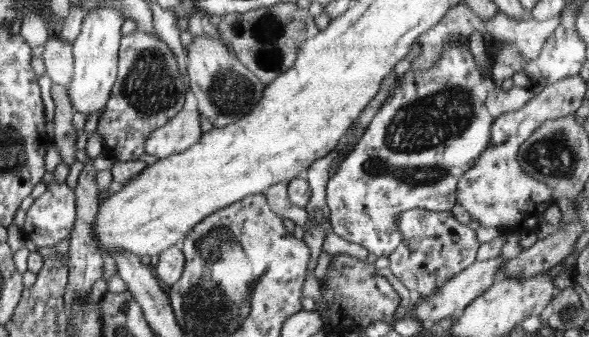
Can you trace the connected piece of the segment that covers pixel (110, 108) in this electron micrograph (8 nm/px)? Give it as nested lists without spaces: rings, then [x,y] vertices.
[[[137,30],[121,37],[117,81],[113,84],[96,130],[104,140],[104,151],[119,161],[138,160],[145,153],[149,135],[164,127],[182,110],[189,89],[167,43]]]

